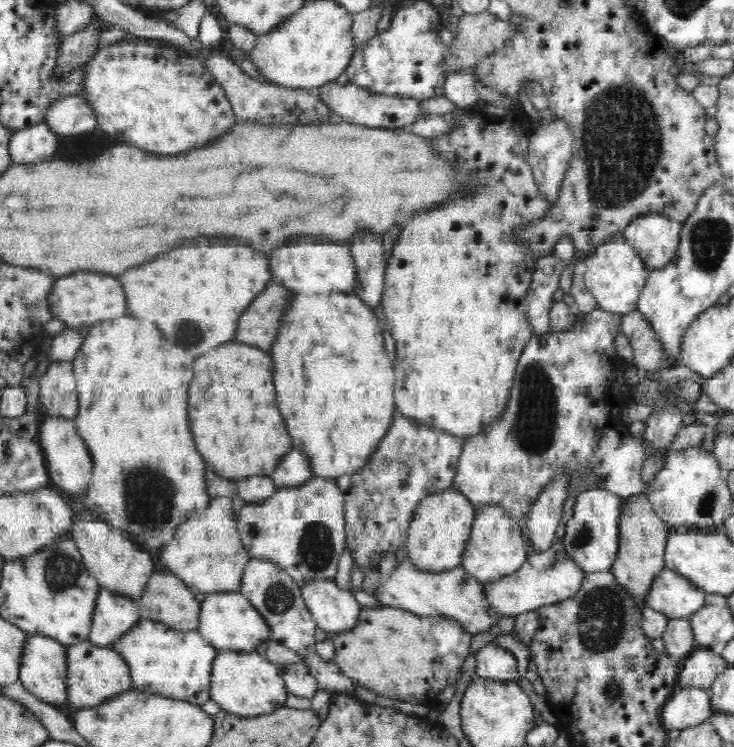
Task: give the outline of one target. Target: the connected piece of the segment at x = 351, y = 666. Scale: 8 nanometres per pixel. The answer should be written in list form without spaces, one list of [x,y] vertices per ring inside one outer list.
[[[378,606],[362,607],[359,623],[352,630],[328,637],[334,644],[333,663],[344,676],[392,700],[434,705],[438,694],[461,677],[473,635],[445,616],[418,616],[404,609]]]

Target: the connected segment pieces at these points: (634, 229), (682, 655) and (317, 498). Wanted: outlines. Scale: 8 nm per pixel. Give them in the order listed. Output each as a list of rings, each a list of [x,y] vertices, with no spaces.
[[[658,213],[640,215],[623,230],[624,238],[649,269],[670,263],[679,247],[683,223]]]
[[[689,617],[669,619],[662,636],[666,654],[680,663],[694,650],[694,635]]]
[[[315,476],[298,487],[282,487],[270,498],[258,503],[247,503],[236,515],[241,543],[251,559],[273,562],[299,585],[334,580],[336,577],[340,555],[347,546],[344,533],[344,495],[336,480]]]

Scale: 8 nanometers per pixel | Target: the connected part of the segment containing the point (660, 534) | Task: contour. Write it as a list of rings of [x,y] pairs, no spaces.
[[[636,495],[631,499],[623,499],[622,514],[619,516],[619,547],[612,574],[616,581],[624,586],[625,591],[644,608],[648,592],[651,591],[655,578],[664,570],[664,553],[668,538],[666,523],[656,515],[649,498]]]

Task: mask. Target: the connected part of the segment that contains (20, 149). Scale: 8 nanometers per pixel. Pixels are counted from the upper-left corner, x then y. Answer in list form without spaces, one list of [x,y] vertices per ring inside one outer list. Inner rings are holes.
[[[45,123],[33,124],[13,131],[9,142],[11,164],[38,164],[48,160],[56,146],[59,135]]]

